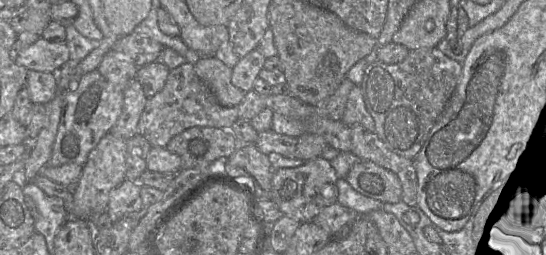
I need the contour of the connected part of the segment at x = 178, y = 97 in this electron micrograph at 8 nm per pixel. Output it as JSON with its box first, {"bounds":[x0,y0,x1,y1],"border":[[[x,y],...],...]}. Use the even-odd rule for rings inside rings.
{"bounds":[138,63,239,147],"border":[[[184,63],[170,71],[162,91],[149,98],[138,124],[138,134],[152,147],[166,147],[170,140],[193,127],[231,130],[239,119],[239,107],[223,107],[210,88],[197,76],[194,65]]]}

